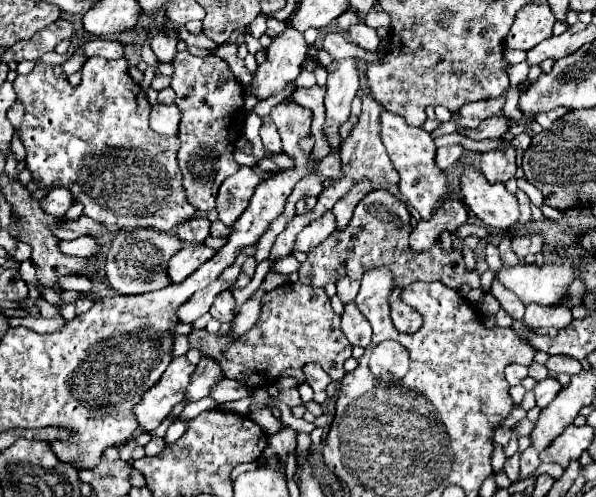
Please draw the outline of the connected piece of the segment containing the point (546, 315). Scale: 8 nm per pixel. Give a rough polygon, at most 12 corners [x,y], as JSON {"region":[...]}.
{"region":[[529,304],[523,322],[535,328],[565,330],[571,308]]}

